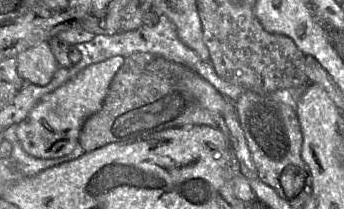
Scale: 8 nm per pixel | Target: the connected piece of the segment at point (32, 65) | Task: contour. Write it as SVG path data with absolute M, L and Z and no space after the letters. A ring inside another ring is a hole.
M42 42L17 56L17 71L25 83L46 85L59 68L49 42Z

